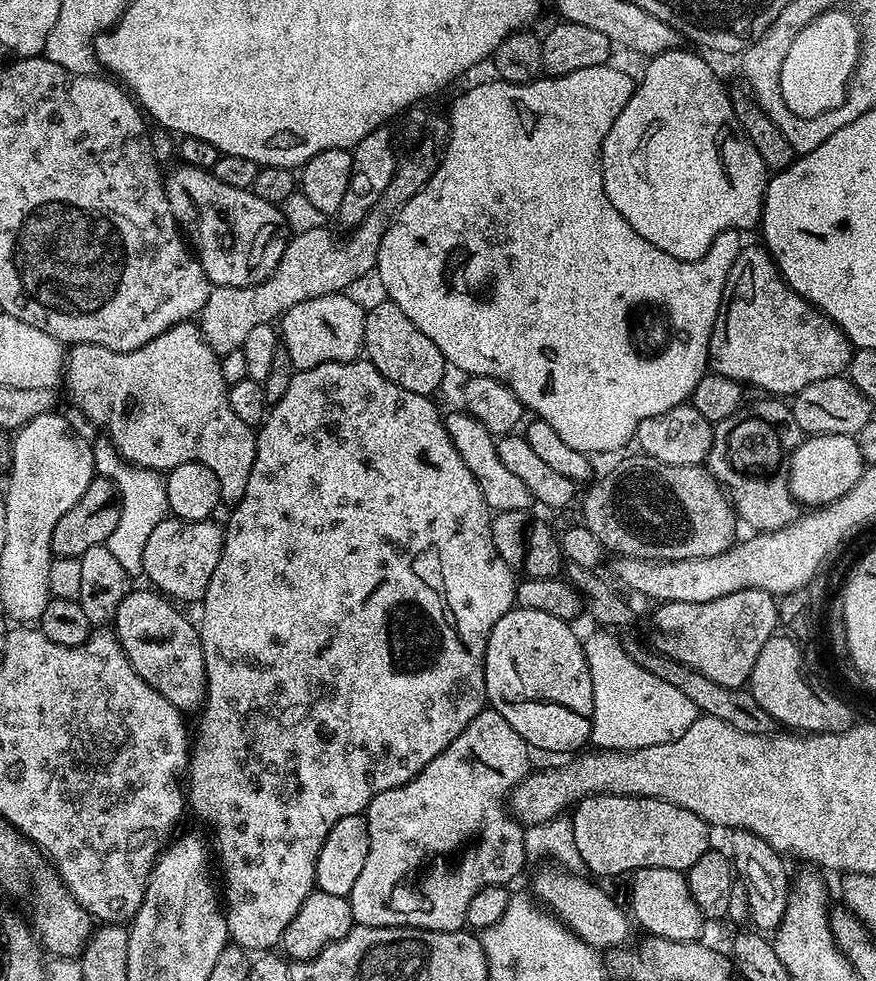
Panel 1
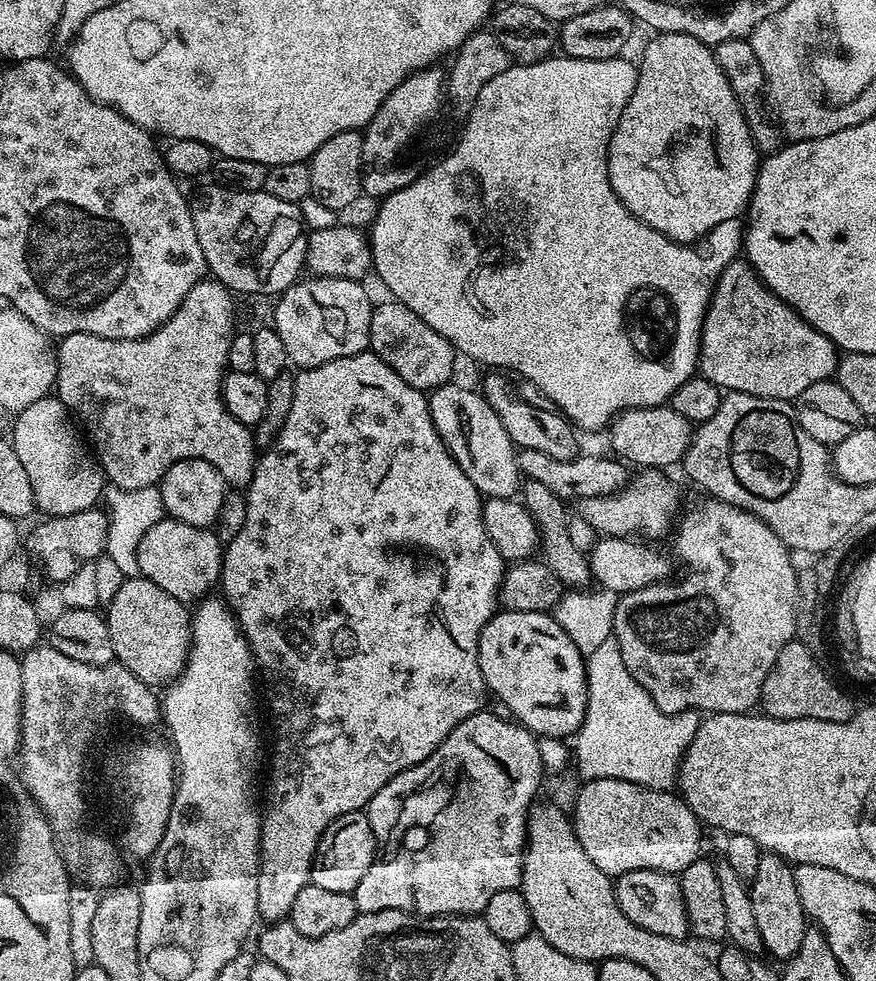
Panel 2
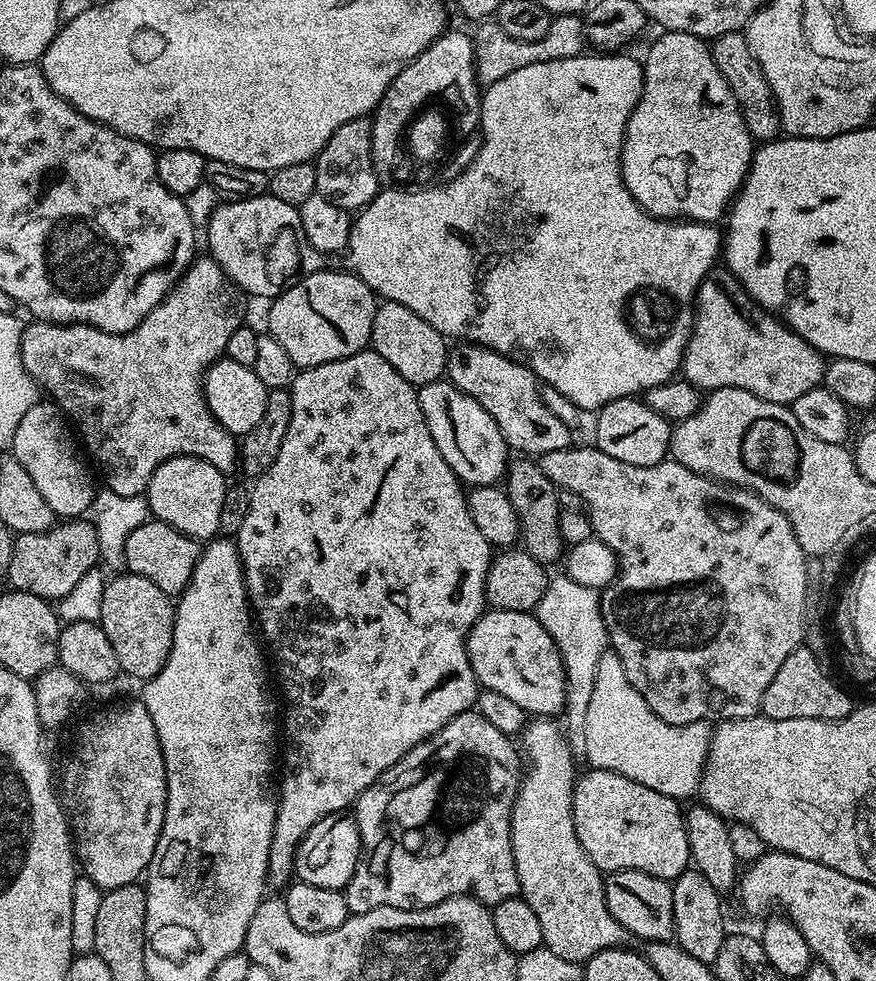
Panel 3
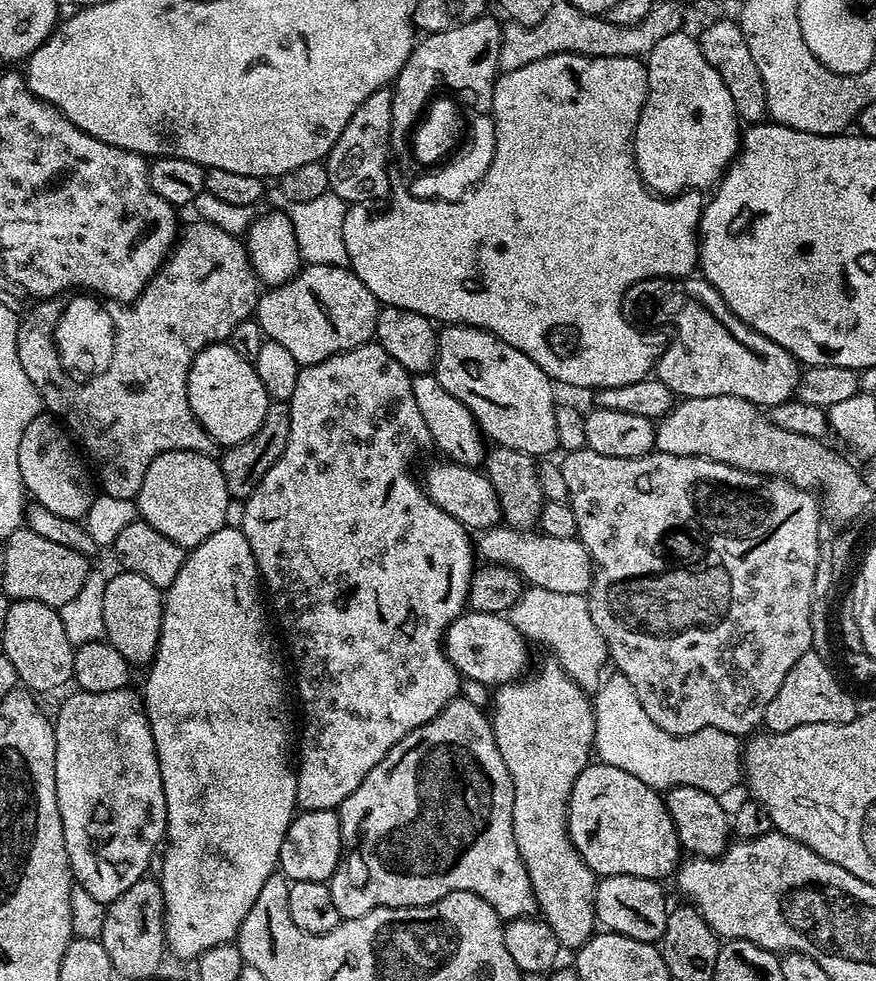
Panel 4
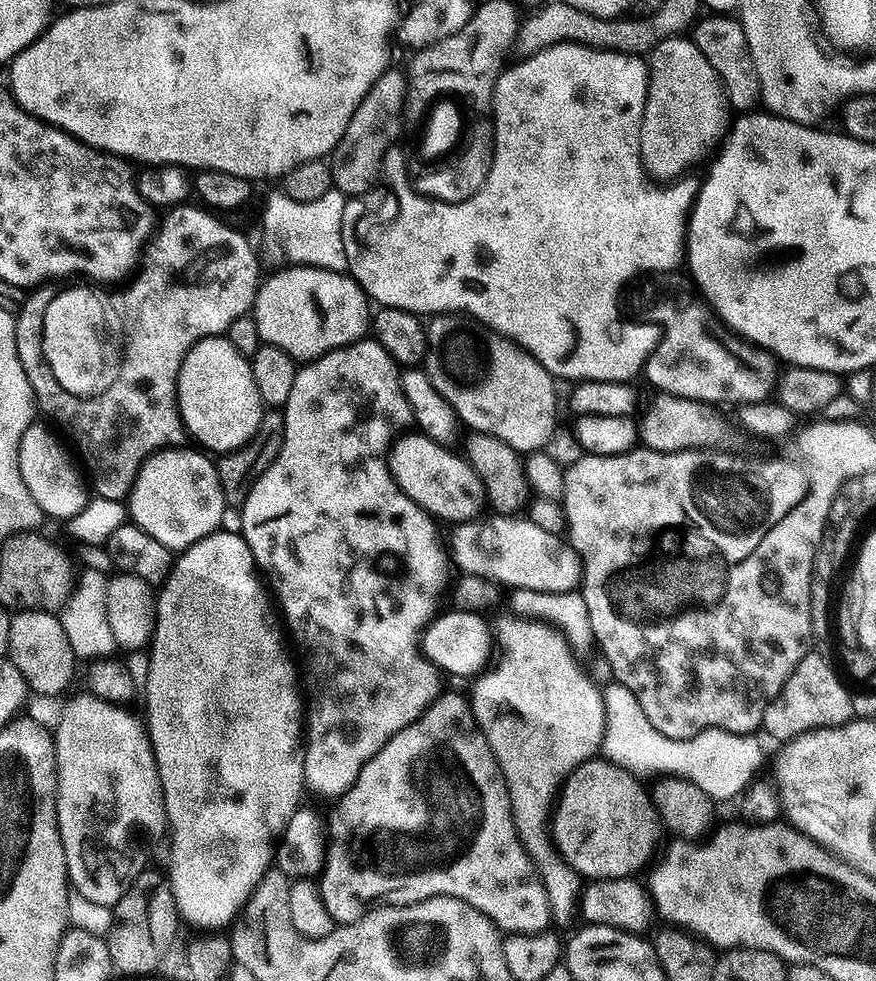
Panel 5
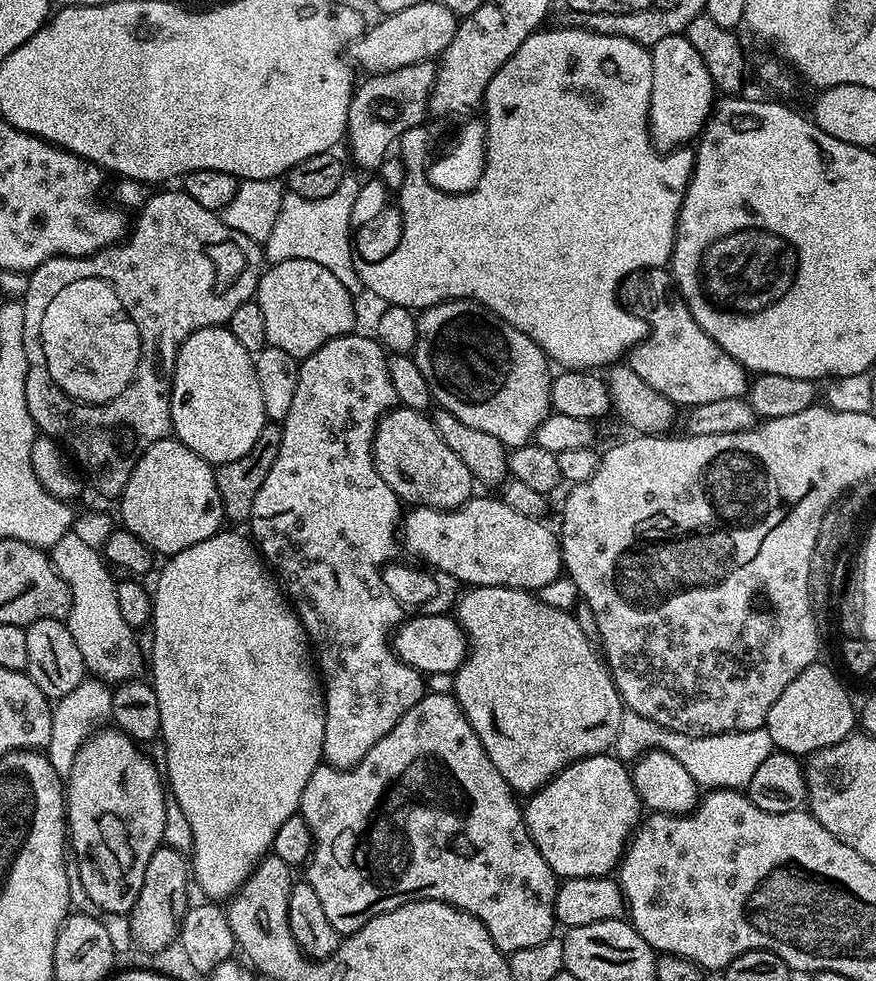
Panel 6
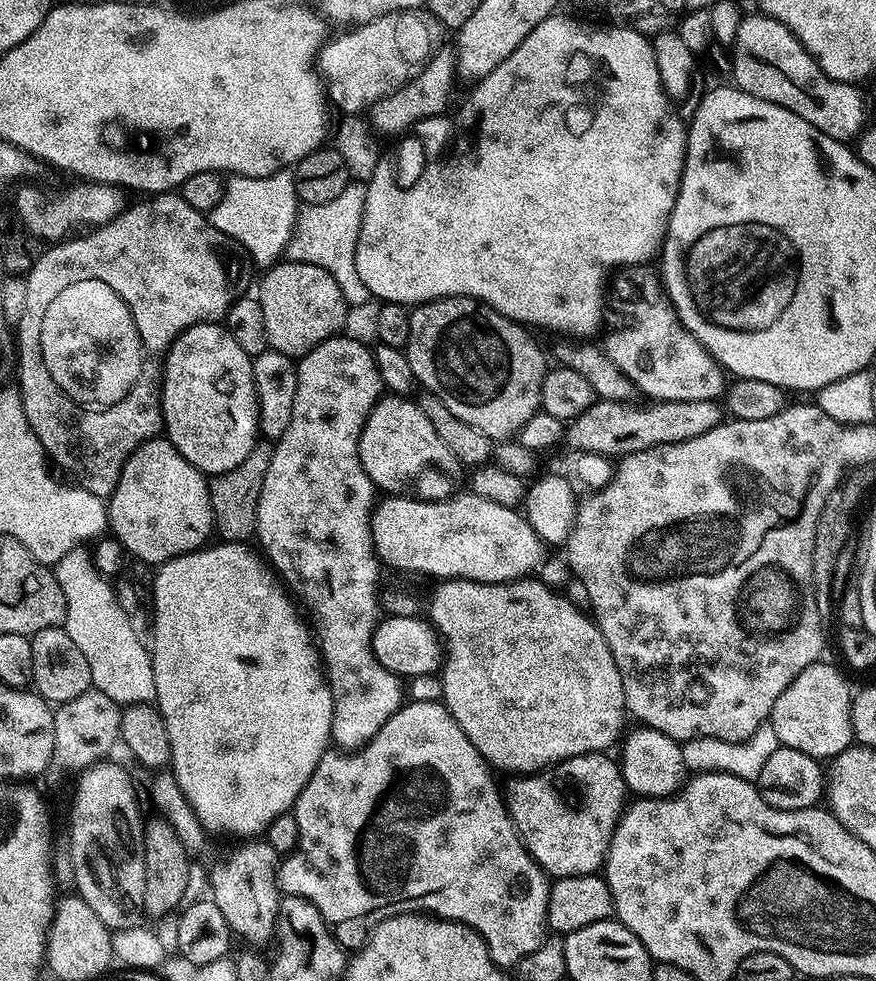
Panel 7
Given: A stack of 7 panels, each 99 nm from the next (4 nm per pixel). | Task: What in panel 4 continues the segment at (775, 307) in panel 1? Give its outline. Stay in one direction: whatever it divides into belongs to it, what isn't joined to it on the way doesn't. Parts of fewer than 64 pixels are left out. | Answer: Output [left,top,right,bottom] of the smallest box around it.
[654,279,802,410]

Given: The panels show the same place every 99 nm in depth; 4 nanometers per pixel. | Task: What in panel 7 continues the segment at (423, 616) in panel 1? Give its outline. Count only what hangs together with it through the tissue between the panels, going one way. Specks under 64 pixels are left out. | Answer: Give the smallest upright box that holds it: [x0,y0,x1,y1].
[255,334,405,750]

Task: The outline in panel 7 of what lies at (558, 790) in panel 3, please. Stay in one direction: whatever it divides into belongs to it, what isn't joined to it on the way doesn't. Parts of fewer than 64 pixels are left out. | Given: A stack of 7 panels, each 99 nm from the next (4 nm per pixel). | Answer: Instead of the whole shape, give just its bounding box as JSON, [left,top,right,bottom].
[426,578,626,774]

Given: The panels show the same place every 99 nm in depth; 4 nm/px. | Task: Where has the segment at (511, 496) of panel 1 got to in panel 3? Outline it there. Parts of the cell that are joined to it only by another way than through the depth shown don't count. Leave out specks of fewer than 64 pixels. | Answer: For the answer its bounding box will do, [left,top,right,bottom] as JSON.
[419,378,510,488]

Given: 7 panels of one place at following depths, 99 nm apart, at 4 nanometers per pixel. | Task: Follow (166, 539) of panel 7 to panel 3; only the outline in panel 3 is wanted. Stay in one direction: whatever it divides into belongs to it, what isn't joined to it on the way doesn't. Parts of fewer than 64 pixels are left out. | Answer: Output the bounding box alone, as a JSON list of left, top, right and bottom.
[146,456,228,542]

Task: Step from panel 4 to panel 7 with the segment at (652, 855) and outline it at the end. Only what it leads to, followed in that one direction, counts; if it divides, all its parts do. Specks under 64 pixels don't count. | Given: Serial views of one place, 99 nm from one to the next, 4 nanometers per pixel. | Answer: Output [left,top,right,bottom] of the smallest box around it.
[503,752,626,877]

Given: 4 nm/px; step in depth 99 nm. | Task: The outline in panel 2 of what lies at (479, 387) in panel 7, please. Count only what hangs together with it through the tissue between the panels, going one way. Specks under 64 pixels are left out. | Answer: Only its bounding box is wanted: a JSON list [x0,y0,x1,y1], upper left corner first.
[482,370,581,460]

